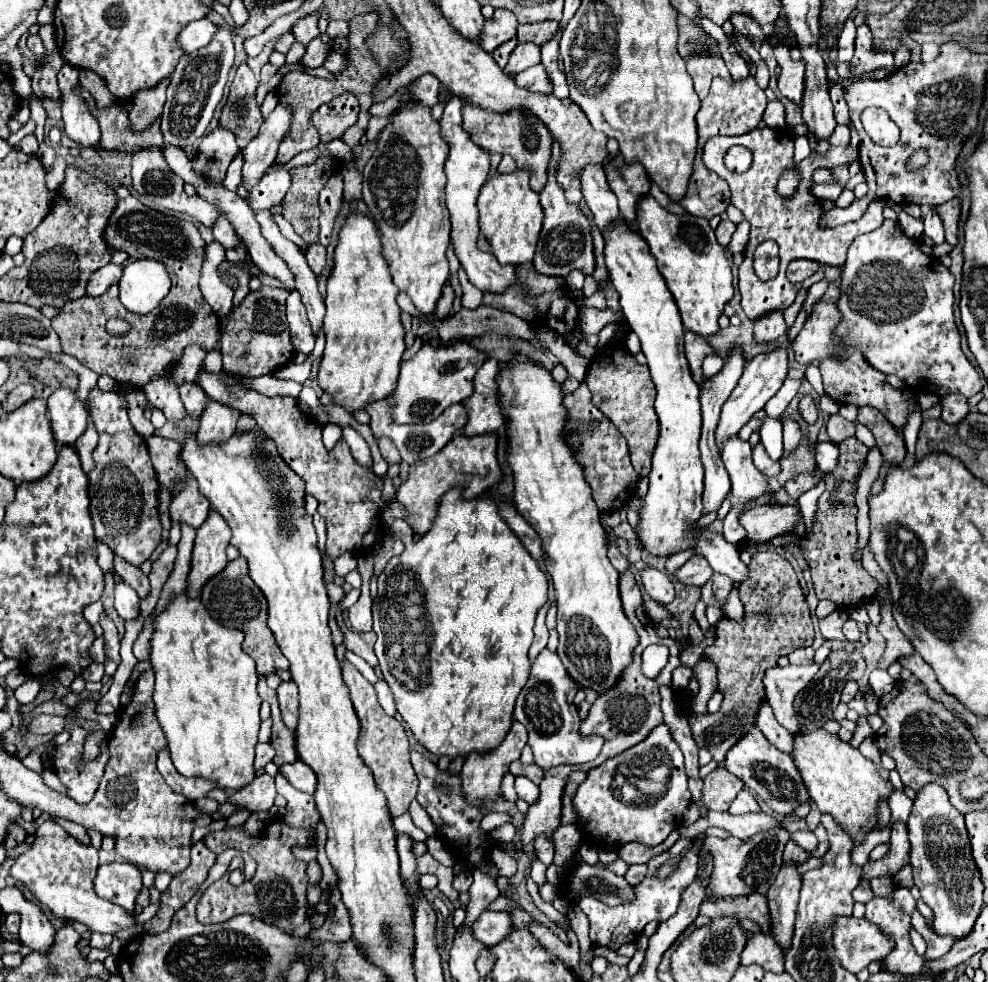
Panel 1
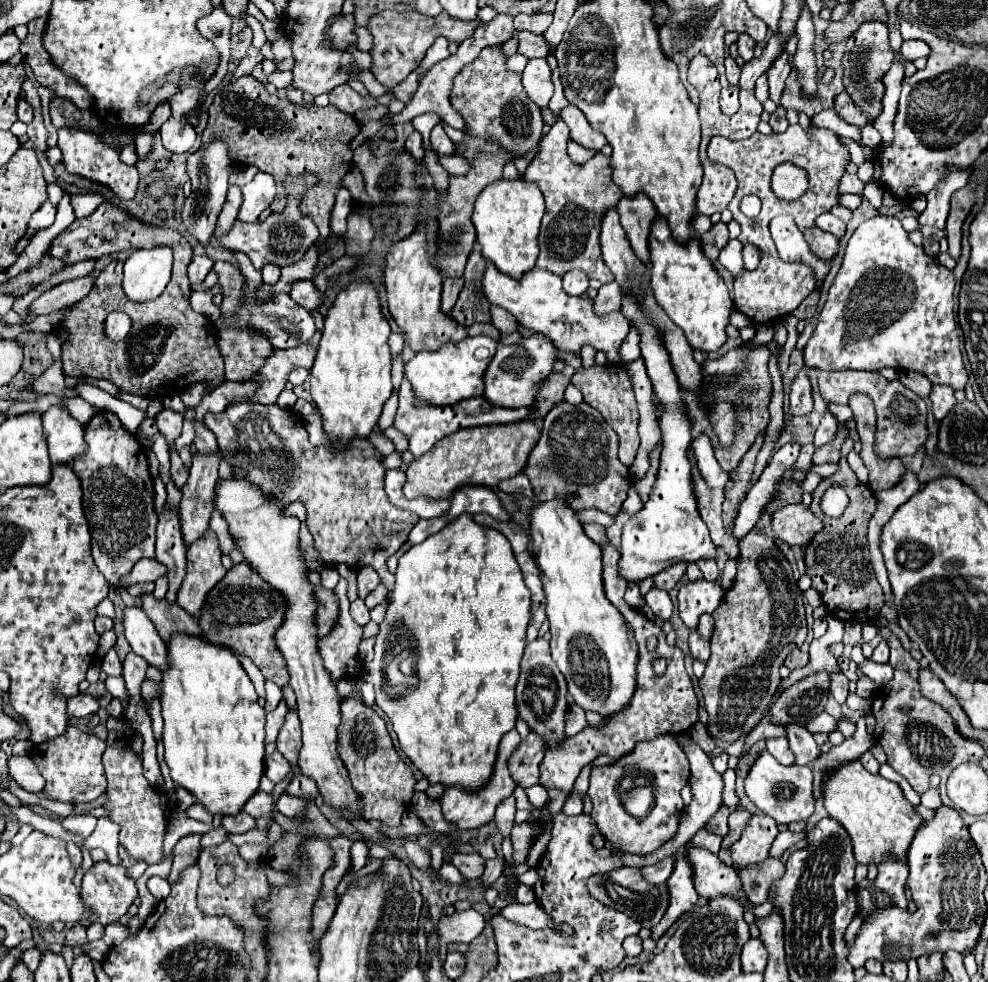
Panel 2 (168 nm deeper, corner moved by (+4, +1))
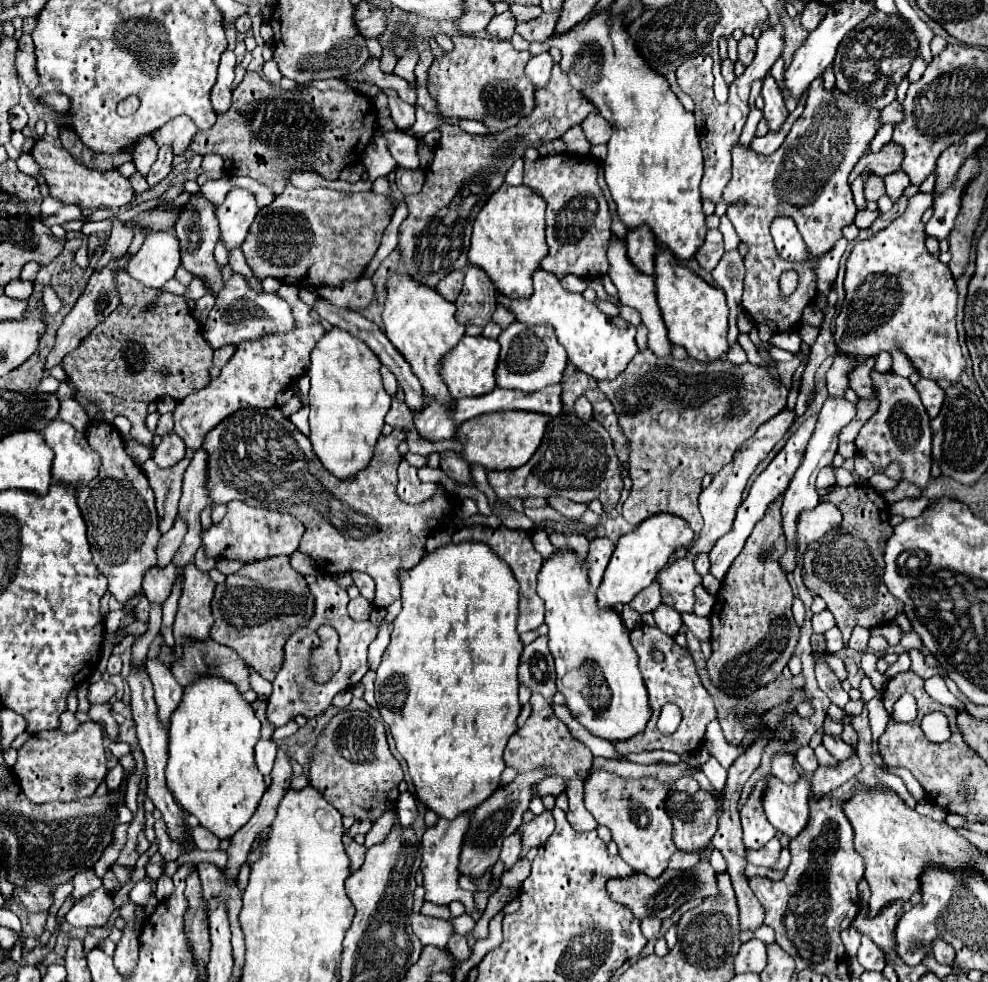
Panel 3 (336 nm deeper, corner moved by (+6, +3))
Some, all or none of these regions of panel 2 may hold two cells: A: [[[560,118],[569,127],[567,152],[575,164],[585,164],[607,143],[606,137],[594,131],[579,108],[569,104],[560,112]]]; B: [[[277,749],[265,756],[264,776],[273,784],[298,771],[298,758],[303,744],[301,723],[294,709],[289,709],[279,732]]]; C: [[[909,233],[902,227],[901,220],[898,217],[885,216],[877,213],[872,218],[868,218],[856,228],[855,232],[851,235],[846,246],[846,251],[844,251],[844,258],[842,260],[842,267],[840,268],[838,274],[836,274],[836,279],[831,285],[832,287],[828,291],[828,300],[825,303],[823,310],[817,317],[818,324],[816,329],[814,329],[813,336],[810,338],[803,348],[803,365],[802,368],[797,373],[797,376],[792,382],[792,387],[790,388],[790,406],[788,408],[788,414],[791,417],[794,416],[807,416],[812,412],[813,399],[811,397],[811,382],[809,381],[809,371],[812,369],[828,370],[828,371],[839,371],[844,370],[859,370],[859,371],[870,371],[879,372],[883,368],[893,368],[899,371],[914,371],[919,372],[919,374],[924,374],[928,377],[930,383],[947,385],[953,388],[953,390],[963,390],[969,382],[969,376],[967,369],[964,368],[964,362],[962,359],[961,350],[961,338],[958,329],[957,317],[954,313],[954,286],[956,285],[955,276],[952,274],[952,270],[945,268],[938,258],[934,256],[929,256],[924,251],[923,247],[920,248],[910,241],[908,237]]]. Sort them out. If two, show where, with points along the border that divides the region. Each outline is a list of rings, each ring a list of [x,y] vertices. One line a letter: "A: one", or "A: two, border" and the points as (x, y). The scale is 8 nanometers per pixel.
A: two, border (569, 139), (582, 145), (595, 151)
B: two, border (277, 748), (285, 759), (294, 770)
C: one

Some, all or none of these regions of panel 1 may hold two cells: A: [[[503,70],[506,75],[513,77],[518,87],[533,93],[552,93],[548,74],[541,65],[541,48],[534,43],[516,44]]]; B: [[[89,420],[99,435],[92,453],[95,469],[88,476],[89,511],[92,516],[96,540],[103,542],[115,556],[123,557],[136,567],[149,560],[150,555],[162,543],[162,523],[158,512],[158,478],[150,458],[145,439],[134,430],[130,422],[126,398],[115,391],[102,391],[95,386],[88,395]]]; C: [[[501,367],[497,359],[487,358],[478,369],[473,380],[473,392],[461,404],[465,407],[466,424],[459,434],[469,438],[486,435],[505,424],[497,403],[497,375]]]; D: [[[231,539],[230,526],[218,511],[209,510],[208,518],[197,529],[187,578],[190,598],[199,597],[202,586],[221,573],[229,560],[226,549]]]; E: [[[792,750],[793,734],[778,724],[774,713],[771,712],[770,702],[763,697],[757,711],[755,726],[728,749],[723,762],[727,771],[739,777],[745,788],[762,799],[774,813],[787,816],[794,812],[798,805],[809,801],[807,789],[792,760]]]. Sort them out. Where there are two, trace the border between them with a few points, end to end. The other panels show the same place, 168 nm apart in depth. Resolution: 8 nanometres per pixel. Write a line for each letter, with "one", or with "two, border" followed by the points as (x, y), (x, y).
A: two, border (540, 64), (533, 64), (524, 68), (513, 78)
B: one
C: one
D: one
E: two, border (754, 726), (775, 747), (790, 754)

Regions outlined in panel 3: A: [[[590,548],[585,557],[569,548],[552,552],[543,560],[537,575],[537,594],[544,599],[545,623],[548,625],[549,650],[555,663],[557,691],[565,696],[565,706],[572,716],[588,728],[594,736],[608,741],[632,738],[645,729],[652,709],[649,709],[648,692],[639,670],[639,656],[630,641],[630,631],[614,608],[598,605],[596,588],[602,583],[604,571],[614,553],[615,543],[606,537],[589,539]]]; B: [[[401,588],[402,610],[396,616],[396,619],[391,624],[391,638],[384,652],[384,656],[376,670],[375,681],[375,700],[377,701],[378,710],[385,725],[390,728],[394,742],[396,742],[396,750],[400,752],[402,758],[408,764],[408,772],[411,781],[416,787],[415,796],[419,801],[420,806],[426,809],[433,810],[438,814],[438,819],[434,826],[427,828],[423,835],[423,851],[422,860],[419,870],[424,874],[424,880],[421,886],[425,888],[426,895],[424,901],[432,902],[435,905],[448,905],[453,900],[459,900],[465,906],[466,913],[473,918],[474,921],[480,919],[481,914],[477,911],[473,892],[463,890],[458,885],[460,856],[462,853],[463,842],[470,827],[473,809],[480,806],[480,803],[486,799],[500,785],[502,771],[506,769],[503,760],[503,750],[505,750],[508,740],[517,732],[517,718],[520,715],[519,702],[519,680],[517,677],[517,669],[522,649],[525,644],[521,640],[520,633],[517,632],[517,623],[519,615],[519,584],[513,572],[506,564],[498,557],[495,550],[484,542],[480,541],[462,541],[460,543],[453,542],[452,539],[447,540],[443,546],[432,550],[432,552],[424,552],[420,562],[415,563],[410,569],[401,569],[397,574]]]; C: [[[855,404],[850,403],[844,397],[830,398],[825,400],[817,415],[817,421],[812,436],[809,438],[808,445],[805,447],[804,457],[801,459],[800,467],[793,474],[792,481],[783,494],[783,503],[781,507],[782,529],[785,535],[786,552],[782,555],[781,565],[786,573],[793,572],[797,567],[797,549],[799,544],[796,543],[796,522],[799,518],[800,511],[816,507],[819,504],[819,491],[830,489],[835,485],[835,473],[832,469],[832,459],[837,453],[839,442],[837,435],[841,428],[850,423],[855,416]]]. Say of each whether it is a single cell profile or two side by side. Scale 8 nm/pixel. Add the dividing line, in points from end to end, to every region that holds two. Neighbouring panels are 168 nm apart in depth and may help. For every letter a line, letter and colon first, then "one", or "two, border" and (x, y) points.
A: two, border (586, 556), (589, 585), (595, 590)
B: two, border (472, 811), (462, 811), (452, 818), (446, 818), (442, 815), (438, 816)
C: two, border (831, 466), (826, 465), (817, 474), (814, 486), (818, 491)

